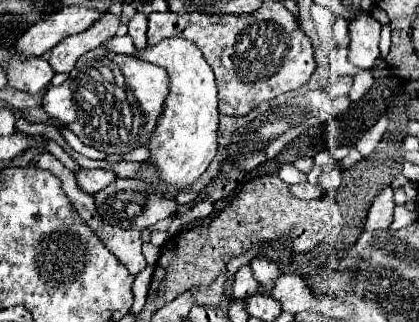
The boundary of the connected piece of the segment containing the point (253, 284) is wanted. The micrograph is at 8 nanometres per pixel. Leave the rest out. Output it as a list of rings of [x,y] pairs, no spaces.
[[[242,265],[242,267],[238,269],[238,273],[236,273],[236,277],[234,277],[230,297],[232,297],[232,299],[234,299],[234,297],[236,297],[236,299],[246,299],[248,295],[256,293],[256,289],[258,289],[258,281],[256,281],[250,265]]]

